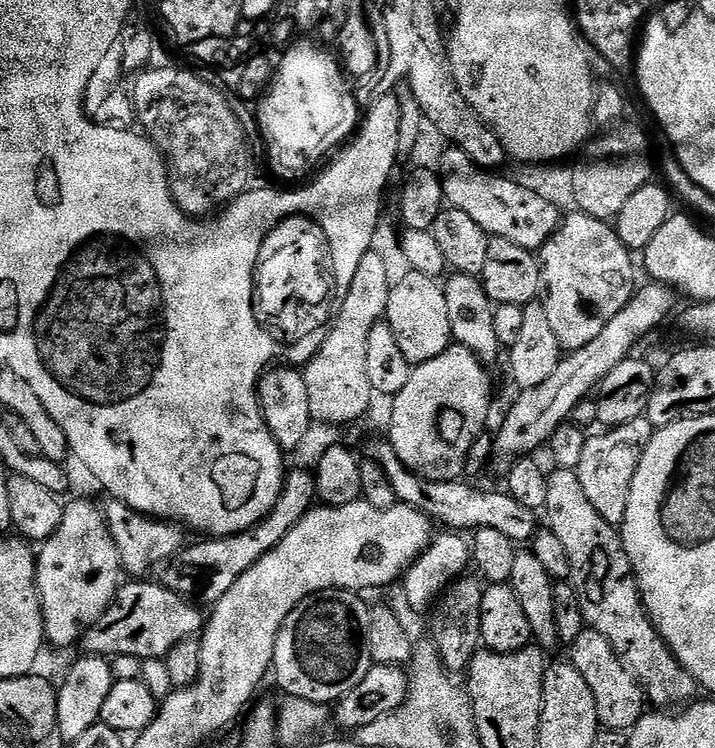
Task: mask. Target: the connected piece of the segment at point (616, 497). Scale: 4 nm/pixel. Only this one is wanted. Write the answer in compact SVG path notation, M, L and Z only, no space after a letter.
M642 415L617 428L601 431L601 436L589 435L586 450L582 450L582 462L578 462L574 469L578 482L582 482L582 490L590 506L594 506L594 510L598 510L598 514L602 514L610 525L620 526L624 523L626 506L630 502L630 486L653 431L647 415Z

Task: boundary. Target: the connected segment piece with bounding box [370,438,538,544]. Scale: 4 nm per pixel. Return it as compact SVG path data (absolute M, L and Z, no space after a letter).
M380 438L380 441L373 446L370 456L382 466L386 478L390 478L390 486L394 486L397 501L426 514L428 519L437 525L472 524L471 526L483 526L501 531L502 534L517 544L531 541L538 531L537 513L519 505L506 492L483 492L482 489L472 485L475 483L465 482L460 478L455 480L426 480L424 477L411 472L398 458L394 446L384 438Z

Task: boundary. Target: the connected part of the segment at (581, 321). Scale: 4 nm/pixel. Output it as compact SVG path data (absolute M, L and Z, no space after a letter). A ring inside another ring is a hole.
M579 210L569 211L556 233L540 247L538 302L546 310L546 318L565 353L582 350L582 346L594 342L606 322L630 302L638 287L632 256L609 221Z

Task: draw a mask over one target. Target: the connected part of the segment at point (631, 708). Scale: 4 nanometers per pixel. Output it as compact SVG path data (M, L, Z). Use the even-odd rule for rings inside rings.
M585 627L582 634L570 645L570 663L576 667L578 674L586 678L590 686L590 694L594 694L594 706L598 708L598 718L604 728L631 730L640 717L646 712L646 697L640 683L632 677L631 672L610 646L602 634Z

